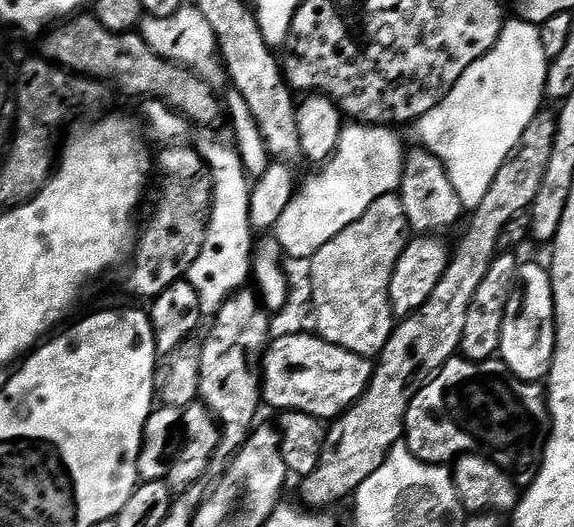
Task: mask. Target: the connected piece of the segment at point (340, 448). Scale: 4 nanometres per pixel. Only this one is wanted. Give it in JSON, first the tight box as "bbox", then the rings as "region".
{"bbox":[298,113,558,508],"region":[[[538,113],[532,120],[532,124],[524,128],[524,136],[520,140],[518,149],[502,165],[500,172],[496,172],[496,180],[492,180],[492,188],[488,188],[484,200],[480,200],[478,207],[469,215],[470,223],[468,218],[462,240],[458,248],[456,246],[453,249],[448,268],[444,276],[440,276],[440,284],[436,284],[432,296],[428,296],[428,300],[424,300],[424,304],[416,312],[412,312],[395,325],[388,344],[384,344],[381,354],[377,355],[374,375],[364,396],[360,396],[360,400],[356,400],[354,406],[349,406],[339,418],[329,423],[316,470],[311,475],[303,477],[300,482],[302,487],[299,488],[298,494],[302,497],[303,507],[330,508],[333,502],[338,502],[341,498],[349,499],[354,491],[360,488],[360,484],[364,484],[364,480],[368,480],[368,476],[372,476],[372,472],[376,472],[376,468],[384,464],[392,447],[403,441],[408,404],[414,399],[416,392],[420,392],[420,388],[426,386],[449,358],[459,353],[464,323],[468,316],[468,304],[472,304],[472,296],[476,296],[476,288],[480,288],[488,268],[492,268],[492,260],[499,253],[500,232],[504,232],[504,224],[508,224],[508,220],[525,215],[529,211],[530,205],[536,200],[536,192],[540,192],[544,172],[548,172],[548,160],[552,160],[552,144],[556,140],[558,120],[553,113],[546,113]]]}

